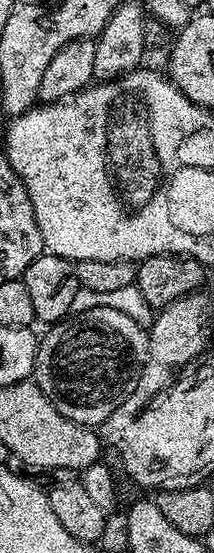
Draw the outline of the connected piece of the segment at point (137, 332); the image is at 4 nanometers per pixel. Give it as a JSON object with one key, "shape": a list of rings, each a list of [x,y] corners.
{"shape":[[[92,308],[81,316],[75,316],[67,322],[51,325],[45,331],[48,333],[39,337],[34,383],[66,418],[79,424],[99,426],[106,418],[110,418],[110,414],[114,414],[114,410],[118,410],[118,406],[122,406],[122,402],[126,402],[130,390],[138,386],[142,366],[148,357],[148,328],[120,308]]]}

